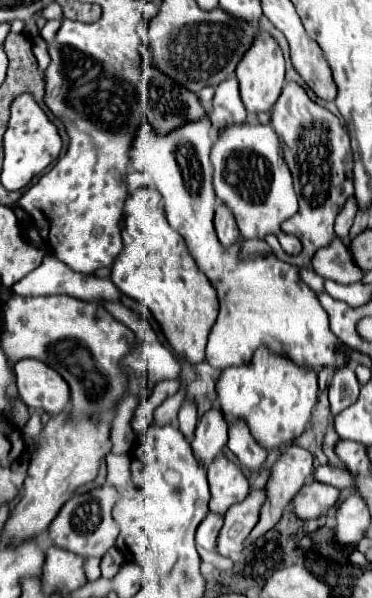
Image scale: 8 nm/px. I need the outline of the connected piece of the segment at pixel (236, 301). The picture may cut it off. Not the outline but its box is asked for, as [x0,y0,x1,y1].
[133,117,351,369]

